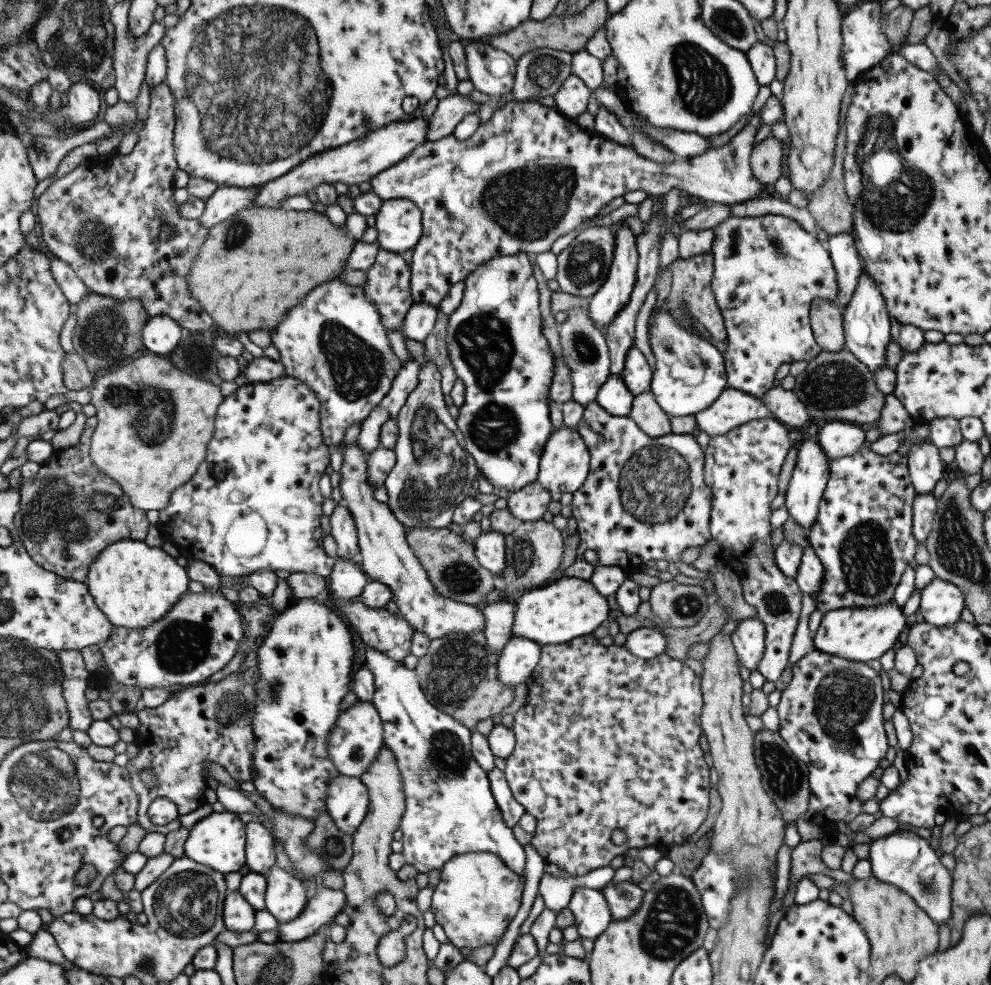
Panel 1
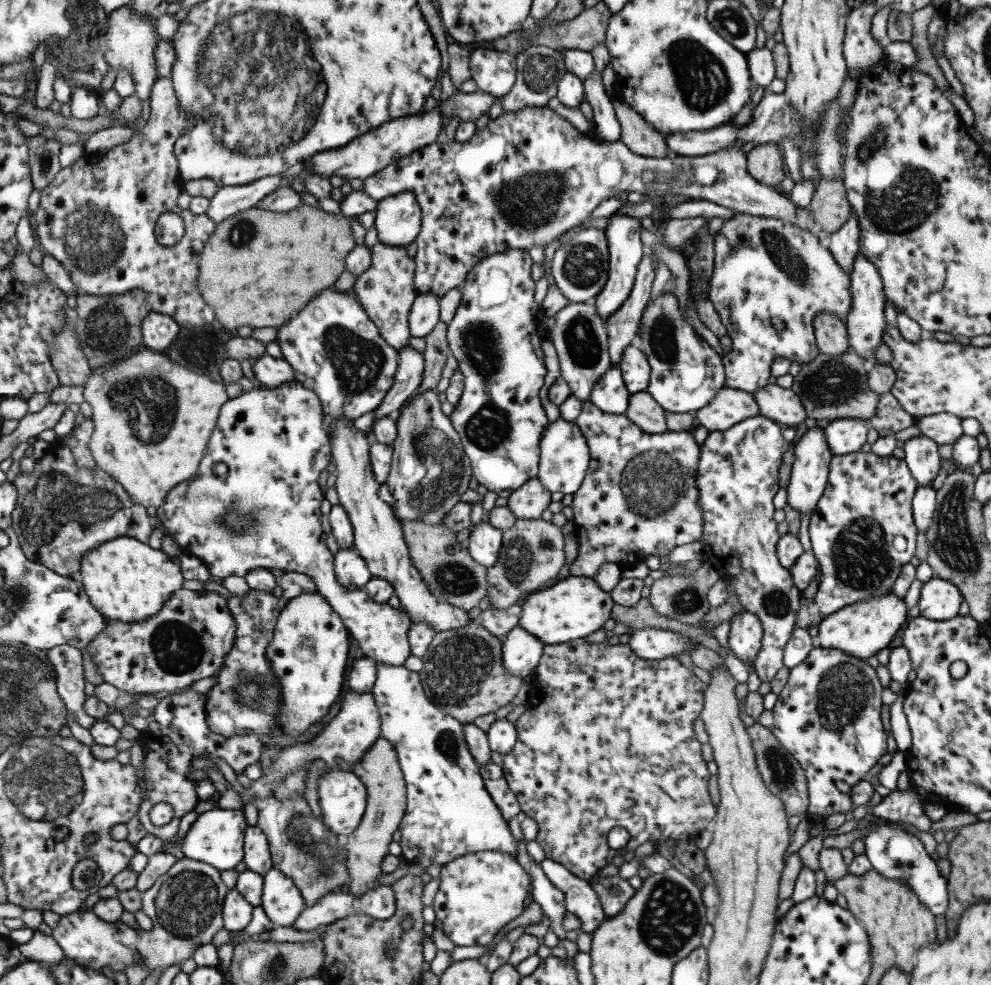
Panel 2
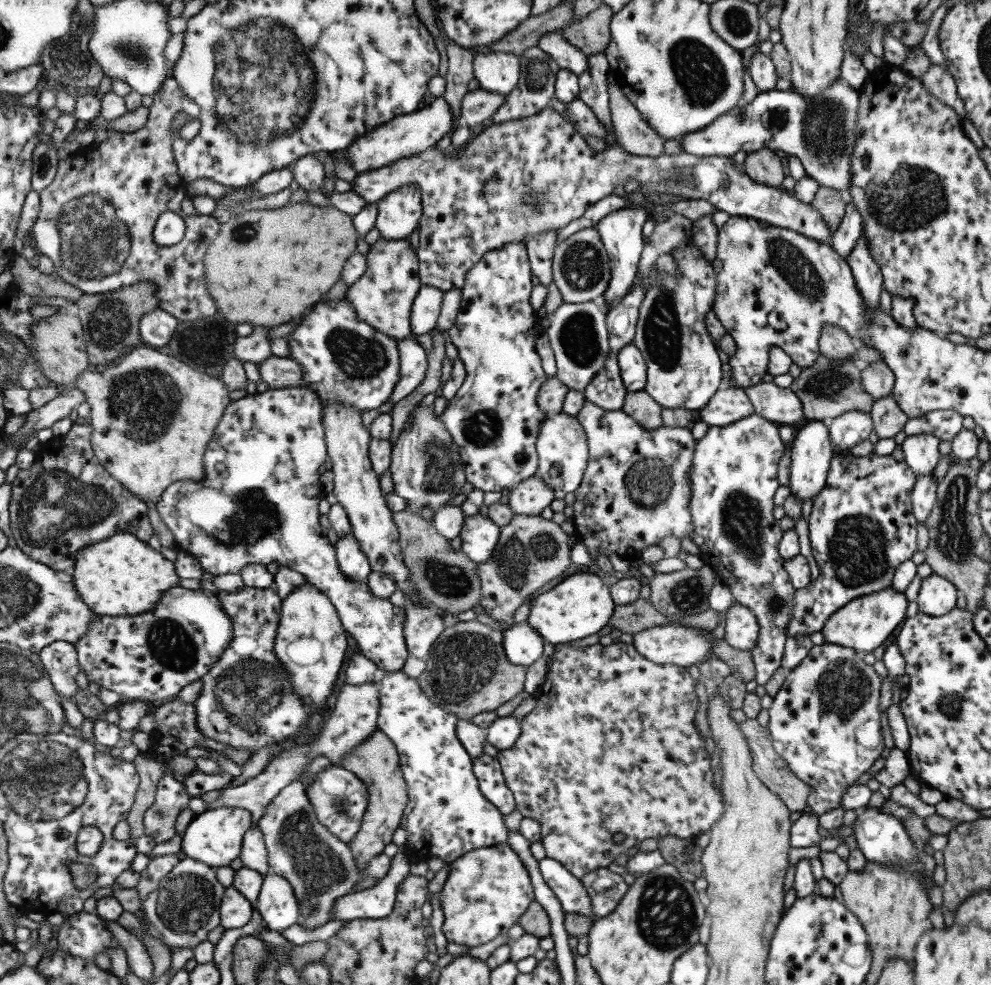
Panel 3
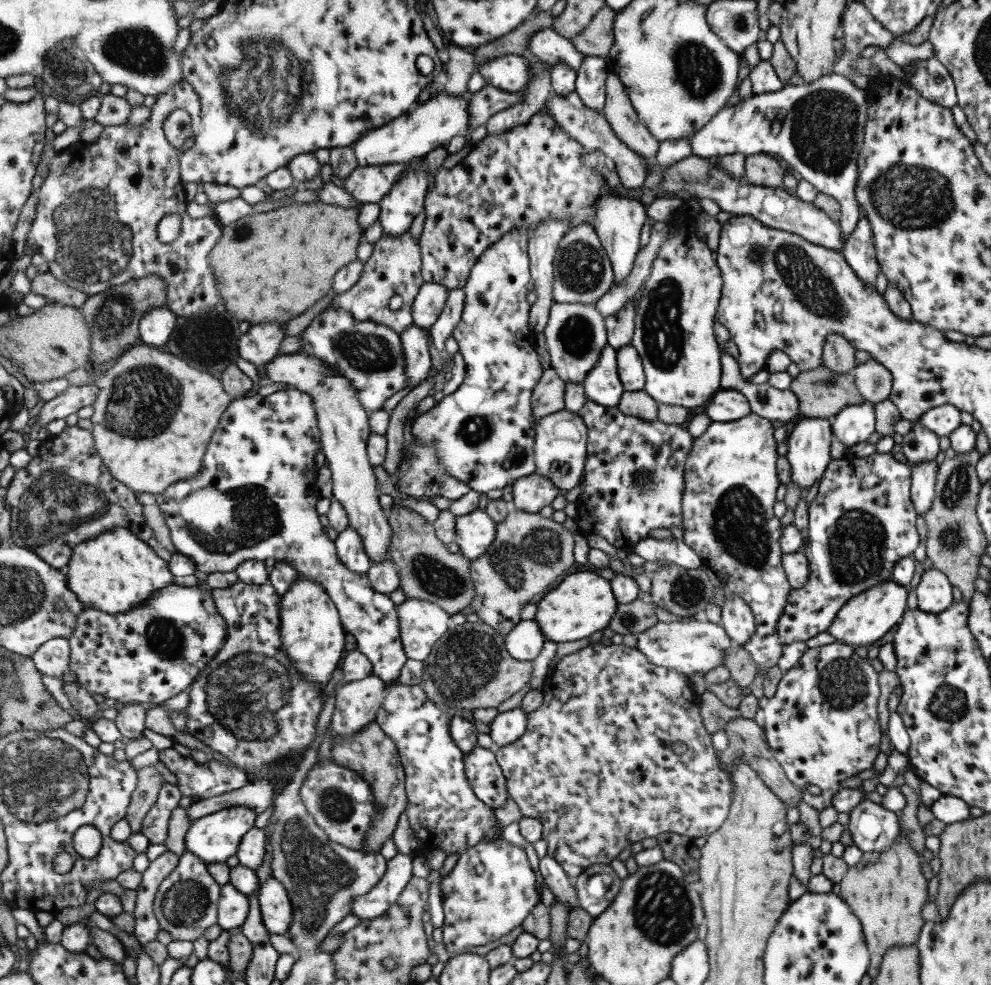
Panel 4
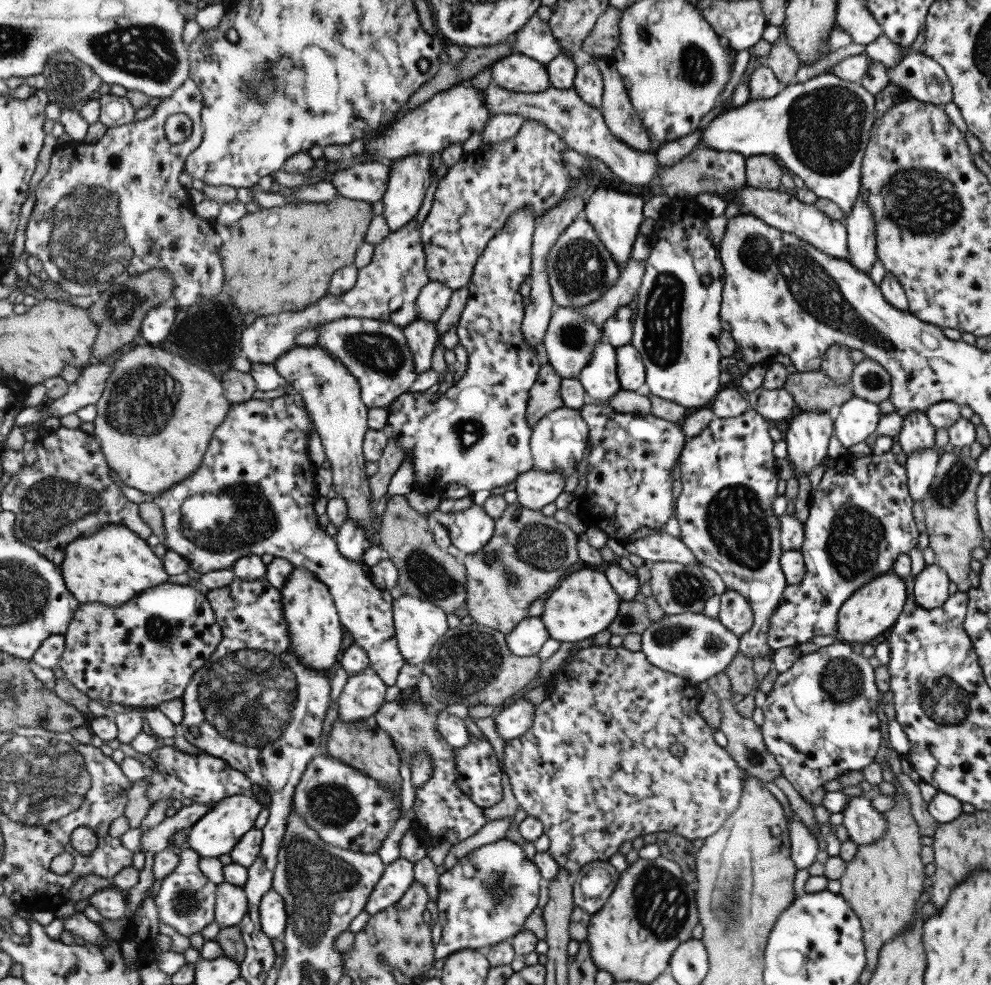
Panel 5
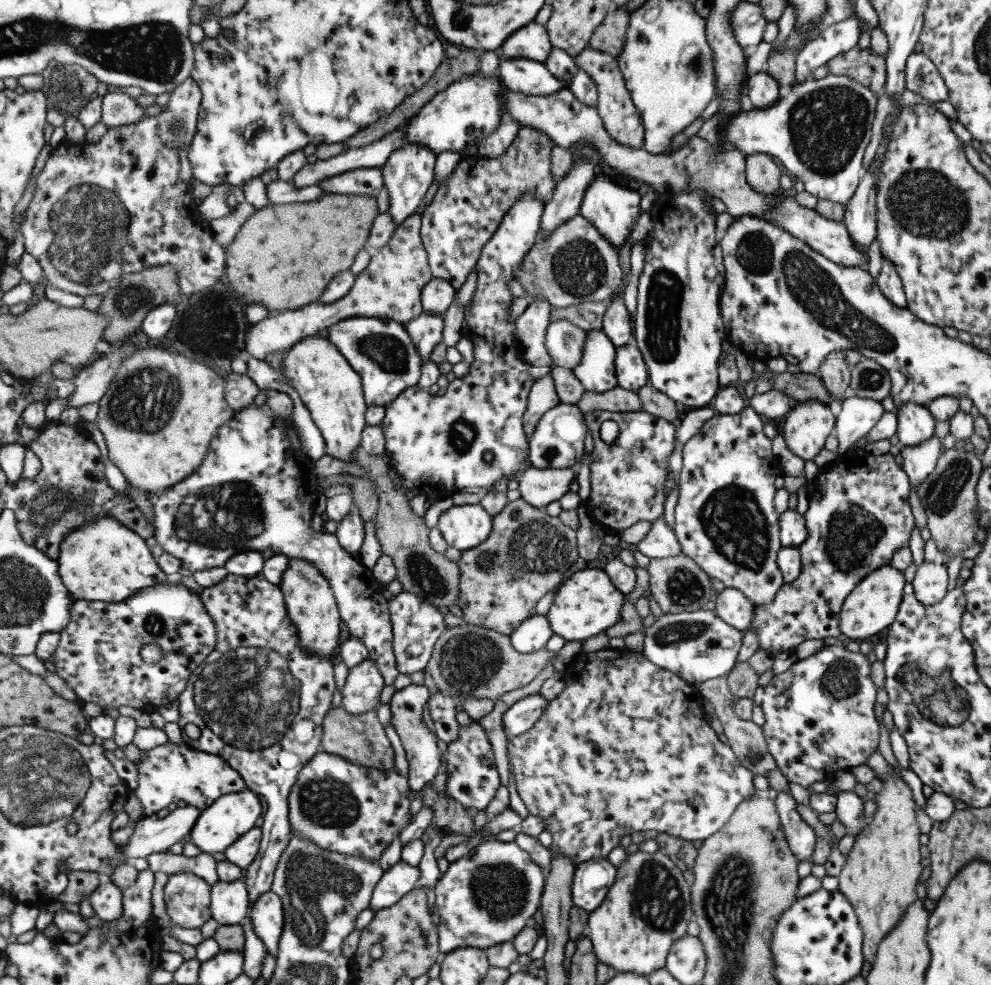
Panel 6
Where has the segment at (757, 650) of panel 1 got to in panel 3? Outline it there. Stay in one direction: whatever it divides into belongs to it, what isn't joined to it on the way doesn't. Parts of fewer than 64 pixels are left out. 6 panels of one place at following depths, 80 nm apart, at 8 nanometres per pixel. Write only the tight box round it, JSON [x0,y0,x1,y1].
[723,601,758,652]

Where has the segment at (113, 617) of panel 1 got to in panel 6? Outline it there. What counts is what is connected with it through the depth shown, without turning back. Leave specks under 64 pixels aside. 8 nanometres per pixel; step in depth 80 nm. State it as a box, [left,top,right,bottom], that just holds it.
[60,518,167,602]

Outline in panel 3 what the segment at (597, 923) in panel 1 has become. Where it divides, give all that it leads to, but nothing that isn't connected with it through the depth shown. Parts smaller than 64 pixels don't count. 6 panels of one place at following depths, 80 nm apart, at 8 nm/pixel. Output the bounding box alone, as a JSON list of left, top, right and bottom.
[538,857,597,922]

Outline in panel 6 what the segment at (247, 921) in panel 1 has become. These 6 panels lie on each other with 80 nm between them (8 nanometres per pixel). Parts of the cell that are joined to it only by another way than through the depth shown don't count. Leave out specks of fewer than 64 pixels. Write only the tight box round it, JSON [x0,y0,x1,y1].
[212,872,250,925]

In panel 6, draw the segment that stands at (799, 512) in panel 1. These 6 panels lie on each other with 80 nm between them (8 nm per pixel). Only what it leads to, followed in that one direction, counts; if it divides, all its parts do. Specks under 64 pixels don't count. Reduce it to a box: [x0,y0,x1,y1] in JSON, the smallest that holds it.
[779,401,834,461]

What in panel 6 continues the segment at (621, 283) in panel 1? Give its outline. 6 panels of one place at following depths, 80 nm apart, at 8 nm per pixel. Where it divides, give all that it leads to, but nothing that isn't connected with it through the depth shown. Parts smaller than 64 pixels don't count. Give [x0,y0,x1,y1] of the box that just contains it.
[578,173,642,252]

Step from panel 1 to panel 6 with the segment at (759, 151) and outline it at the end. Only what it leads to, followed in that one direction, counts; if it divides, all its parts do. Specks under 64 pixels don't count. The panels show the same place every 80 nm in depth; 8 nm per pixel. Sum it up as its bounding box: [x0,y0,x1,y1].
[744,153,781,196]

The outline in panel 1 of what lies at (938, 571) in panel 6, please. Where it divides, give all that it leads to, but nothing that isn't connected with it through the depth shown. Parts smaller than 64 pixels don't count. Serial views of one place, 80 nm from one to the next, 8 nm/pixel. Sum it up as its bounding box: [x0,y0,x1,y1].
[918,577,964,626]

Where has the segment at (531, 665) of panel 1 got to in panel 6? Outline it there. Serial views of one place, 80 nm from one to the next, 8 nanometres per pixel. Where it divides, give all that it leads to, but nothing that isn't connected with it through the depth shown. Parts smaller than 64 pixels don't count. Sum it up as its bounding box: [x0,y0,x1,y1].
[508,615,553,654]

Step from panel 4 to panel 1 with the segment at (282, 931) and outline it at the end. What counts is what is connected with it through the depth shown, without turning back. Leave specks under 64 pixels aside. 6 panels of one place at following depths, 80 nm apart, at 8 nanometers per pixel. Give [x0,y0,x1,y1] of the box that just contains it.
[266,864,312,924]

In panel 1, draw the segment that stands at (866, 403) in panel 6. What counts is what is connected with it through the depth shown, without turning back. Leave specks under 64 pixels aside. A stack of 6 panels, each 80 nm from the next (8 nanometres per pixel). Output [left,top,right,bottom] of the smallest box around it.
[817,421,864,459]

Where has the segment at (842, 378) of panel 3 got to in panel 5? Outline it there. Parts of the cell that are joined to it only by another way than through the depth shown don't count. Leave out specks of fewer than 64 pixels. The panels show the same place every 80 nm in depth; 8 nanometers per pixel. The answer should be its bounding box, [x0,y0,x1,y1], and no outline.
[782,370,853,412]

